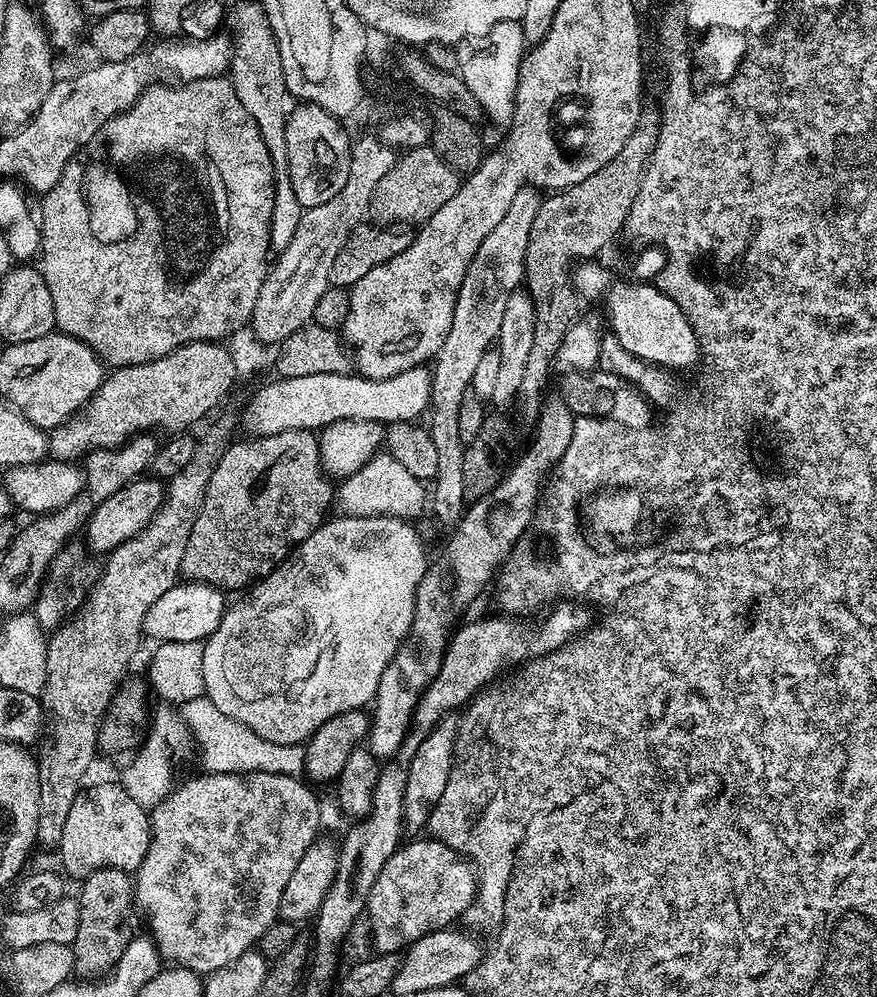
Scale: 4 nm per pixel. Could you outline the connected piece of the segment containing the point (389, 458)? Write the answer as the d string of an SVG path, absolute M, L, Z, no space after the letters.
M381 450L375 456L371 456L362 466L362 470L354 470L354 474L343 477L334 488L334 508L342 516L396 516L400 520L415 521L415 516L426 512L425 485L398 458L394 458L387 450Z

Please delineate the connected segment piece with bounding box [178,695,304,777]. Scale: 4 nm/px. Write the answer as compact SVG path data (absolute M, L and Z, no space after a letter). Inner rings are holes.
M208 696L190 698L190 702L179 705L178 711L195 746L200 747L204 772L265 772L299 777L304 771L304 750L301 745L266 742L266 738L258 738L250 726L234 722L230 714L222 714L222 710L218 710Z

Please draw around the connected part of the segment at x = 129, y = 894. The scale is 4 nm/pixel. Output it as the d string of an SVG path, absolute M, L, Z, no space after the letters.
M103 868L83 877L81 884L84 885L78 895L78 934L70 945L74 954L74 972L80 978L103 978L116 965L130 939L128 911L134 908L134 880L129 873L117 868Z

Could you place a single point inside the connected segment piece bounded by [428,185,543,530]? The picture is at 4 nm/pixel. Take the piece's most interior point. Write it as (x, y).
(497, 269)

